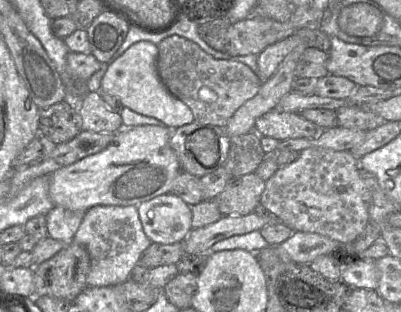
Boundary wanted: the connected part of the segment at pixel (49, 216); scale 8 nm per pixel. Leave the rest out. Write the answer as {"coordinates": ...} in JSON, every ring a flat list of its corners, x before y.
{"coordinates":[[54,206,45,215,49,236,65,245,71,244,82,222,83,214,83,212]]}

